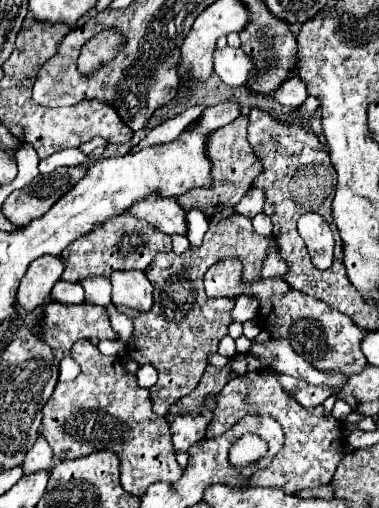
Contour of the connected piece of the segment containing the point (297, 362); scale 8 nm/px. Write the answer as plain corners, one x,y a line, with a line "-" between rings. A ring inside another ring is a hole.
270,338
266,344
252,344
250,354
260,360
264,368
270,368
280,374
288,374
312,384
328,384
334,388
334,394
324,402
324,416
330,416
330,410
336,402
336,394
340,392
340,386
344,386
346,378
342,374
324,374
320,370
312,370
308,362
296,354
288,340
284,338

